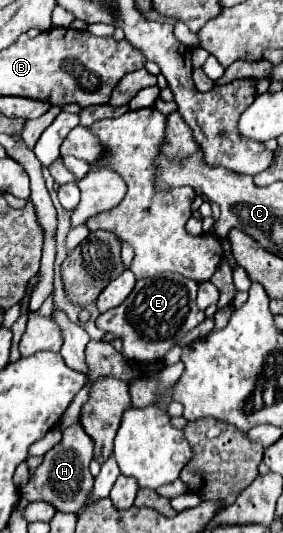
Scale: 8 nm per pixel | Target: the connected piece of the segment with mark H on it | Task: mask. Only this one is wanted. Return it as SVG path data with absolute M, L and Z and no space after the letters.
M75 423L75 425L67 427L67 429L63 429L61 443L57 443L43 457L43 463L37 467L35 475L21 489L21 495L27 501L47 501L57 511L77 513L85 503L87 493L93 489L93 475L89 473L91 459L93 459L93 439L85 433L83 425Z

